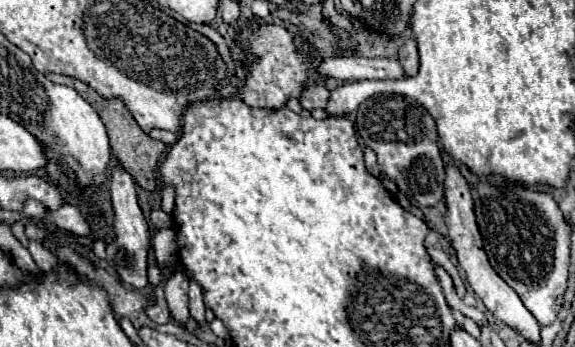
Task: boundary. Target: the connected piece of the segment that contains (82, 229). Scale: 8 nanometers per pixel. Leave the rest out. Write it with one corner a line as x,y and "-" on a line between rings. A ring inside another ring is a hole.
63,205
57,213
47,213
45,217
47,217
47,221
51,221
51,223
55,223
57,227
67,229
67,231
71,231
71,233
75,233
75,235
99,237
99,235
91,229
89,221
85,219
85,215
81,213
81,209
79,209
77,205

